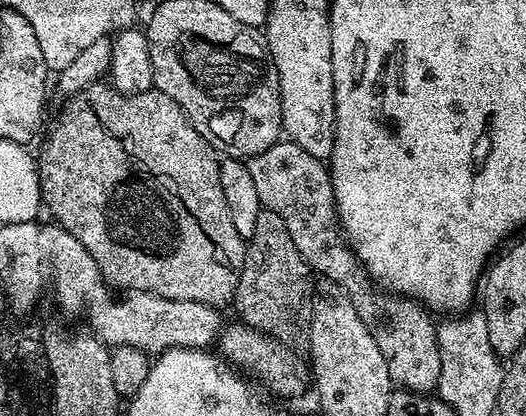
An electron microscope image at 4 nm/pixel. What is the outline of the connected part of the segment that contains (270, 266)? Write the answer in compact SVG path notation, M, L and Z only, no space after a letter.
M261 208L258 223L254 223L254 235L244 251L244 270L238 279L234 298L236 313L241 322L265 333L267 337L303 338L312 323L312 312L318 292L314 271L302 259L286 223L275 211Z

